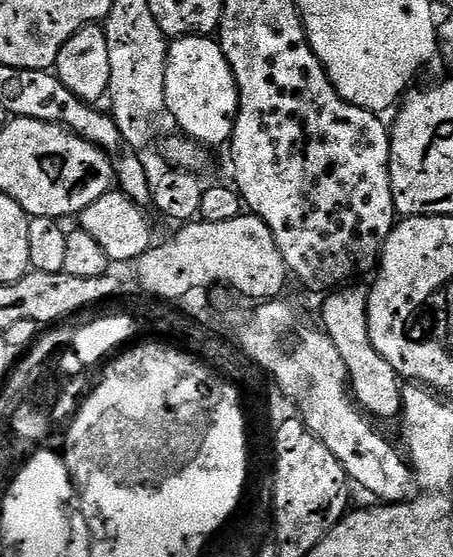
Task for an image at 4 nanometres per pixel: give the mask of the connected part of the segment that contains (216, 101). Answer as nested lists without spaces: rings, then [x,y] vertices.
[[[208,35],[177,37],[168,46],[165,77],[167,116],[176,120],[181,134],[205,147],[227,146],[232,140],[236,116],[240,110],[240,92],[234,71],[222,51],[219,40]]]

